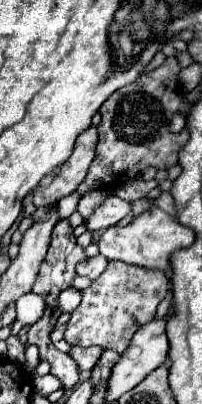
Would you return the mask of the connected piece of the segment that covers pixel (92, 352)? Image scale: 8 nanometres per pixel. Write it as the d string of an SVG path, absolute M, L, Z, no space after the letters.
M72 347L72 349L70 349L70 357L78 363L78 367L80 367L82 371L92 371L94 365L98 363L98 357L102 355L102 351L104 351L104 349L98 349L98 347L86 347L86 349L82 349L82 347Z

